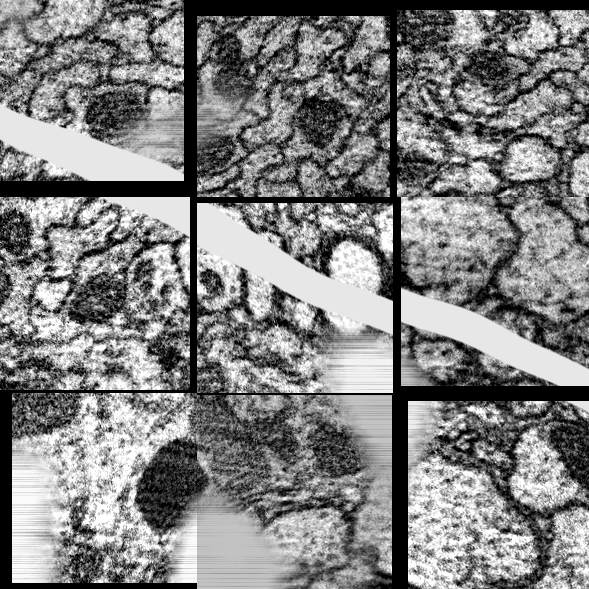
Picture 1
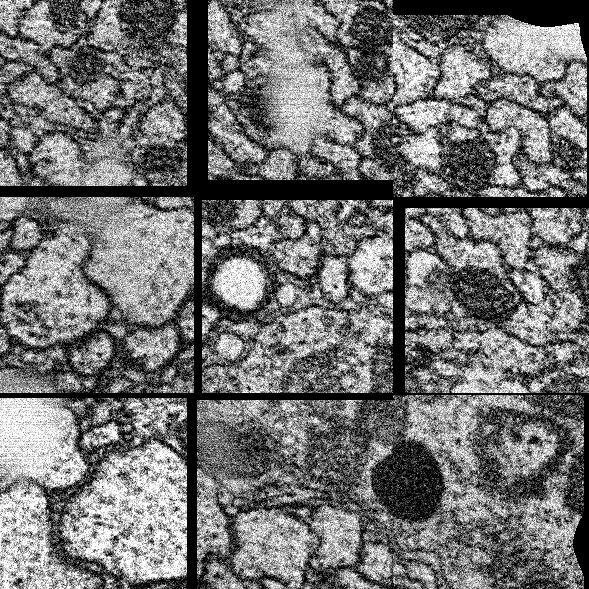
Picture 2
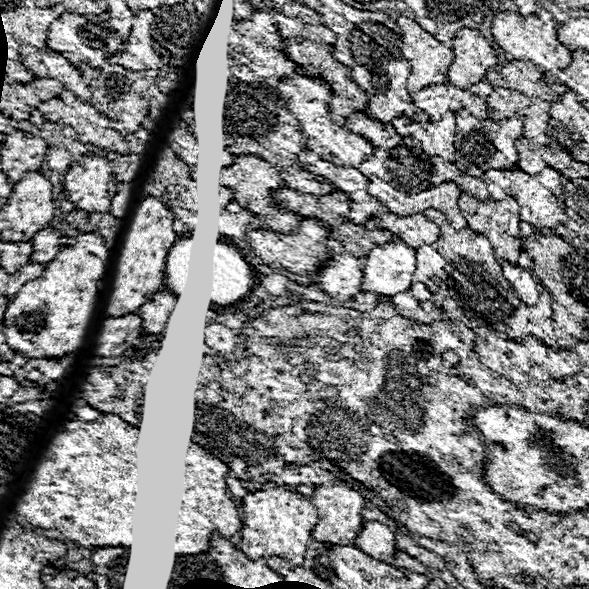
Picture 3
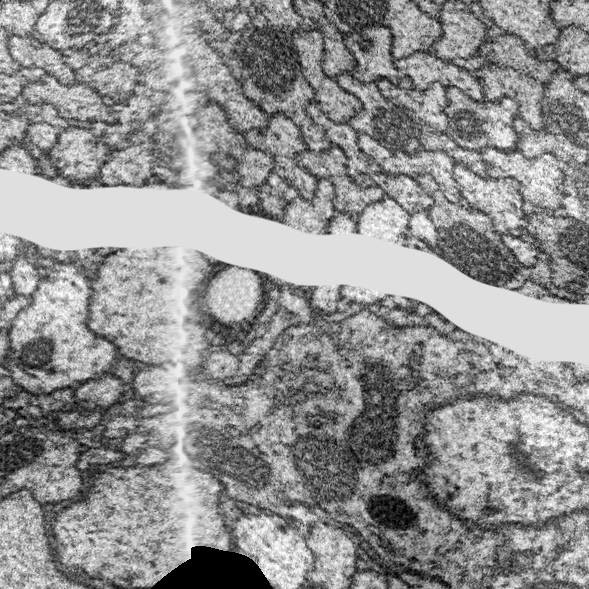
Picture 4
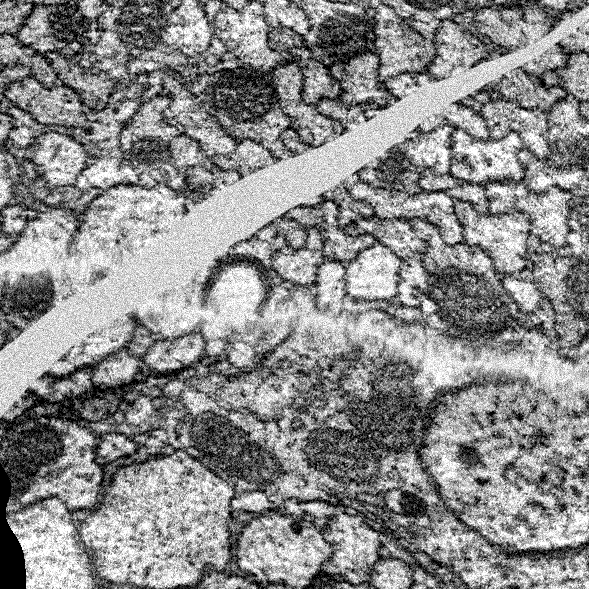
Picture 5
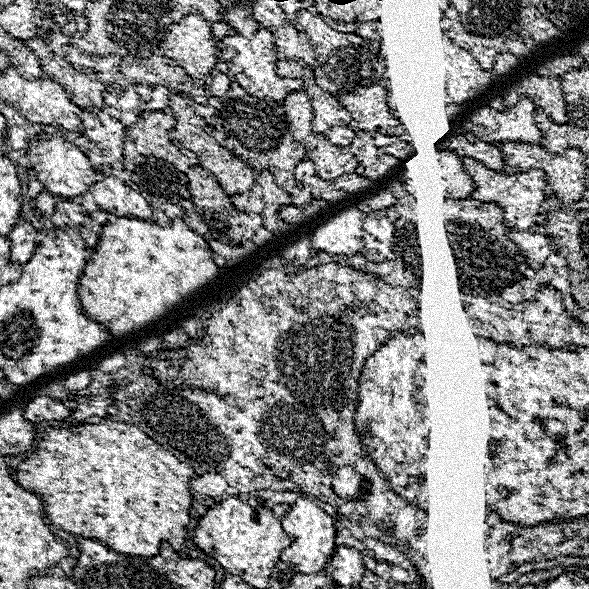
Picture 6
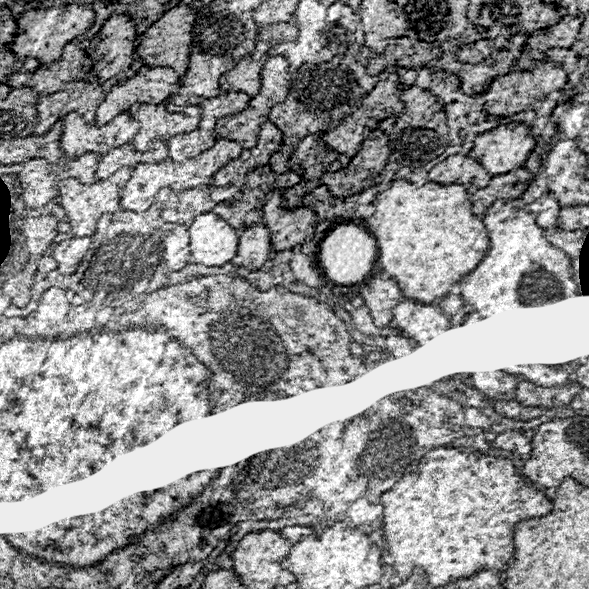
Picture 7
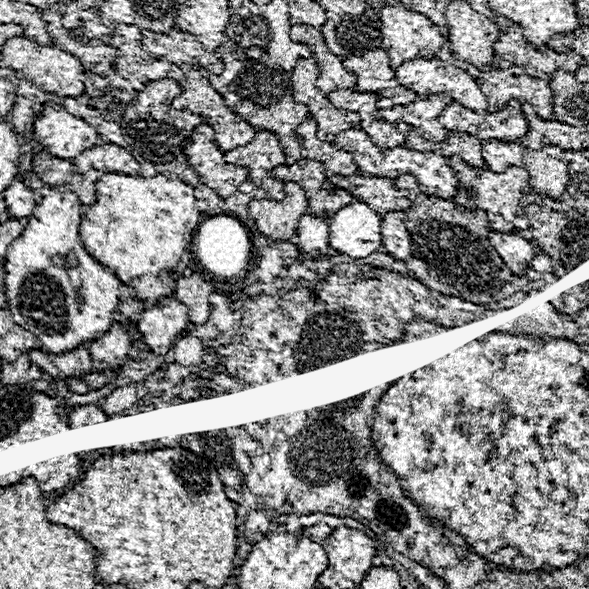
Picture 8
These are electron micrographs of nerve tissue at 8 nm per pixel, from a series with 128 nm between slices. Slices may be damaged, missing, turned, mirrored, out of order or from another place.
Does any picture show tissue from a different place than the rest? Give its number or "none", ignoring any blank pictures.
none

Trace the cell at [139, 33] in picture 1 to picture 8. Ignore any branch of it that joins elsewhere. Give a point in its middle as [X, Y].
[471, 35]

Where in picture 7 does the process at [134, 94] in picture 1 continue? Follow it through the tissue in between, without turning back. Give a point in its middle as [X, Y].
[76, 137]

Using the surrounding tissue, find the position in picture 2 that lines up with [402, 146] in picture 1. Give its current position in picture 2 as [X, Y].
[170, 144]

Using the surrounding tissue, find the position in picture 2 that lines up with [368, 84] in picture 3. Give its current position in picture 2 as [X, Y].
[365, 70]

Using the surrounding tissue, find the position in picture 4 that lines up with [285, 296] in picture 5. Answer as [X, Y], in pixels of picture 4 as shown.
[282, 299]

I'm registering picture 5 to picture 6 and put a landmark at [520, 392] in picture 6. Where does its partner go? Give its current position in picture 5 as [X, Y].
[526, 427]

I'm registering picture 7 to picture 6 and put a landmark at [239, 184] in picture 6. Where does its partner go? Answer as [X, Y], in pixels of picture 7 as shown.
[342, 147]

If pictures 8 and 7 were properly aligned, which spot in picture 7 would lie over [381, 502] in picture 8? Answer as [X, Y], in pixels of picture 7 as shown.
[225, 508]

